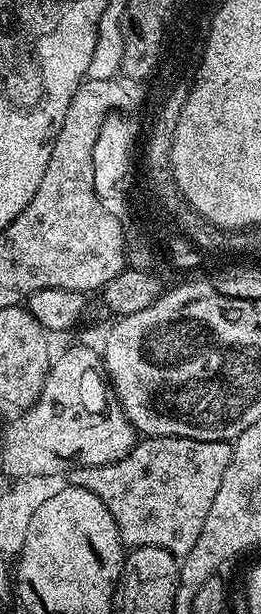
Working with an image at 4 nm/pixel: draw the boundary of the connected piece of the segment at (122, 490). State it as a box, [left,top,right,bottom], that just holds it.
[65,437,231,556]

